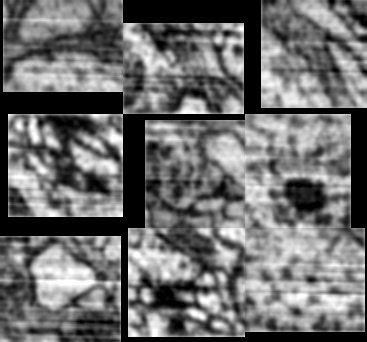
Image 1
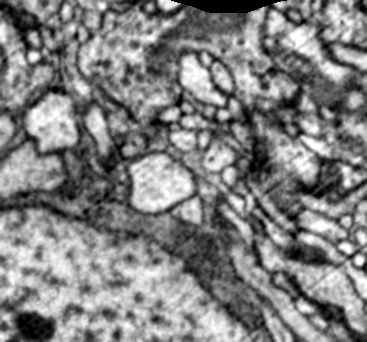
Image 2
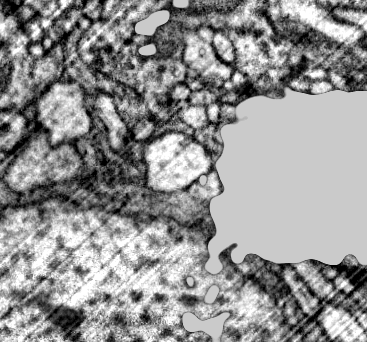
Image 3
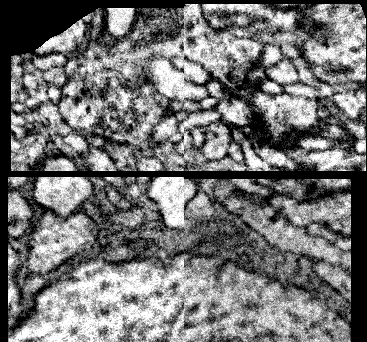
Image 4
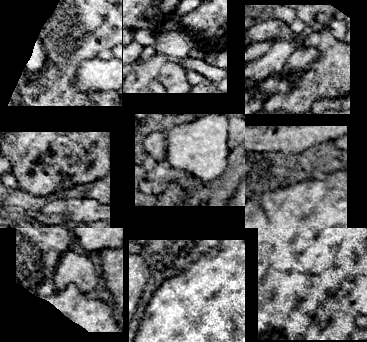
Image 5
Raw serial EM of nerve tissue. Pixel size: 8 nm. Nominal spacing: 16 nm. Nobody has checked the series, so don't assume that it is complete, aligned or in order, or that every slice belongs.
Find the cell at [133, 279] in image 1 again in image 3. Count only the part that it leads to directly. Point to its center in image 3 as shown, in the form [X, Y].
[225, 49]

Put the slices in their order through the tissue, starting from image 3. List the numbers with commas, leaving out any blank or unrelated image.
3, 2, 4, 5, 1

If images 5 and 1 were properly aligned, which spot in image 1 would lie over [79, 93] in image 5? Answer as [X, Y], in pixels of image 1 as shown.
[202, 147]

